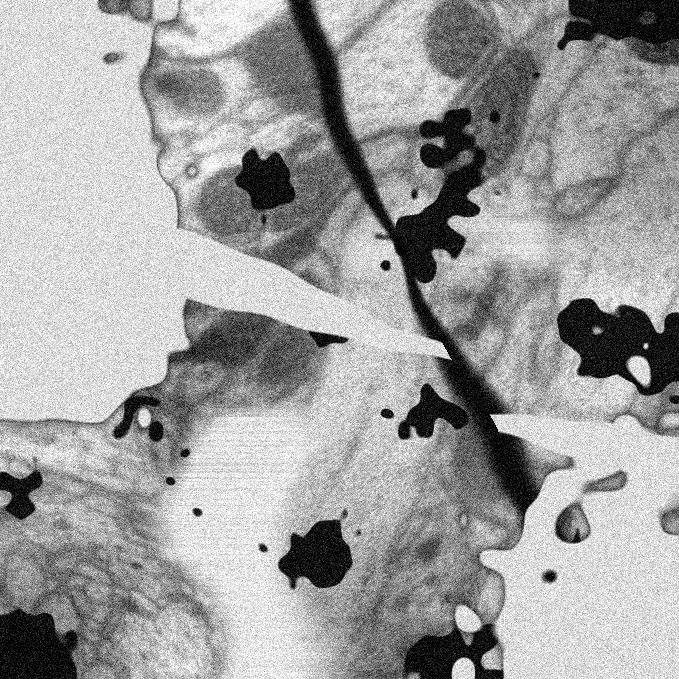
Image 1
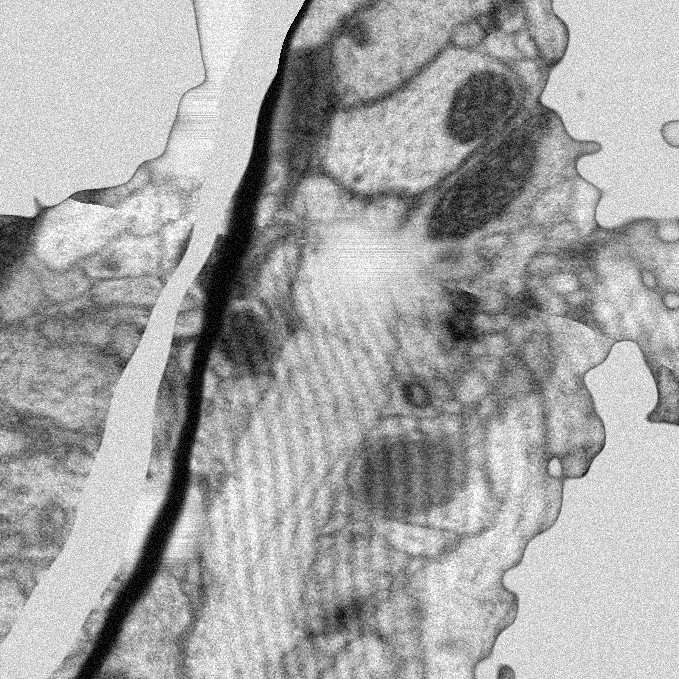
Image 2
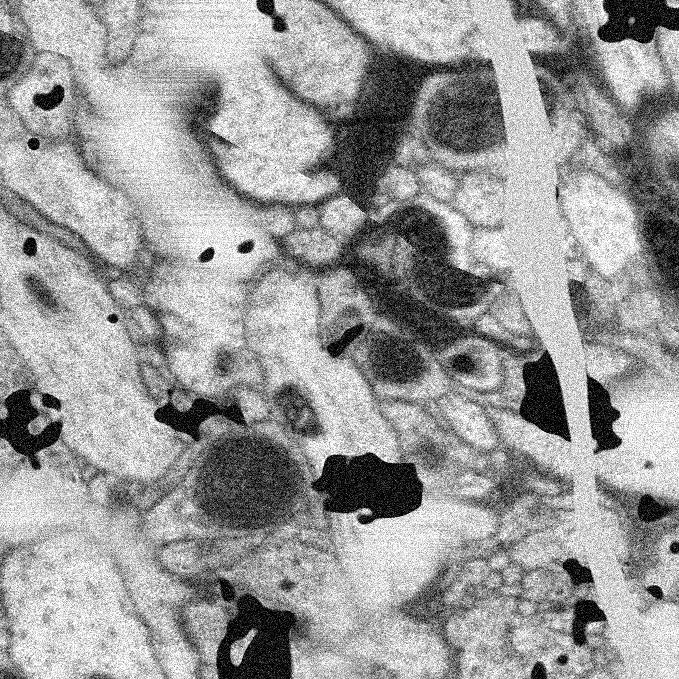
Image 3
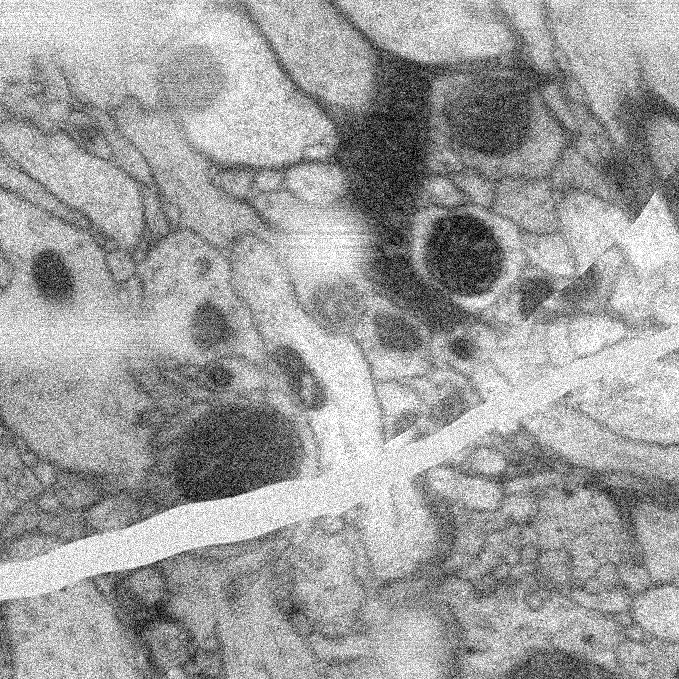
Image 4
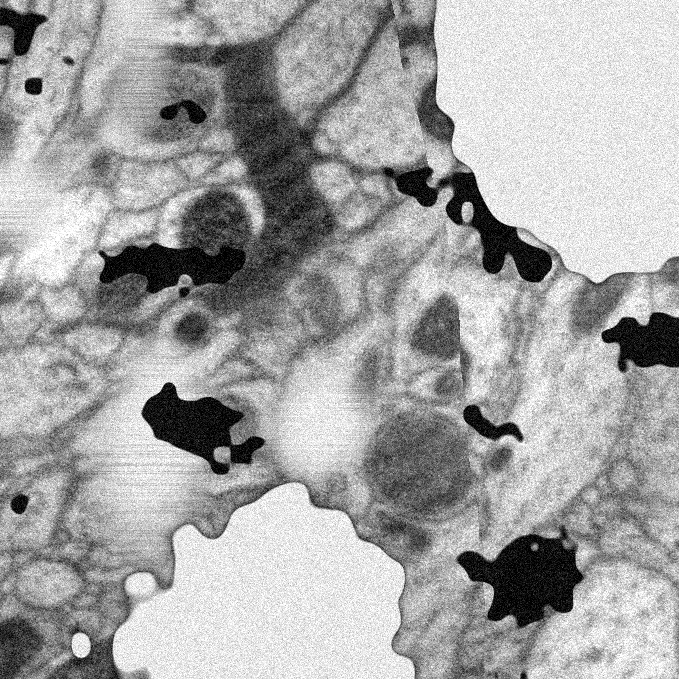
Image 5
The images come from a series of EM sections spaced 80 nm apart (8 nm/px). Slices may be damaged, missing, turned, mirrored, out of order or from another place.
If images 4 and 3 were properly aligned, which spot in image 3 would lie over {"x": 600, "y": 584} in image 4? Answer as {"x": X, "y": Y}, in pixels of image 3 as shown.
{"x": 567, "y": 604}

